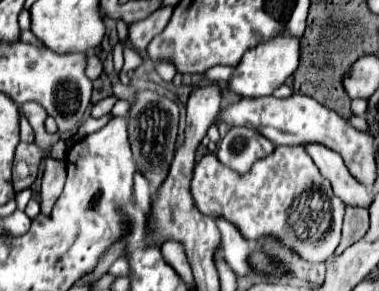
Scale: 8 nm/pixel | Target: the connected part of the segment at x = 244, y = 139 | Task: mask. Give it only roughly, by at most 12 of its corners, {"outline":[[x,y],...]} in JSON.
{"outline":[[231,128],[217,144],[223,166],[247,174],[275,144],[255,130]]}

